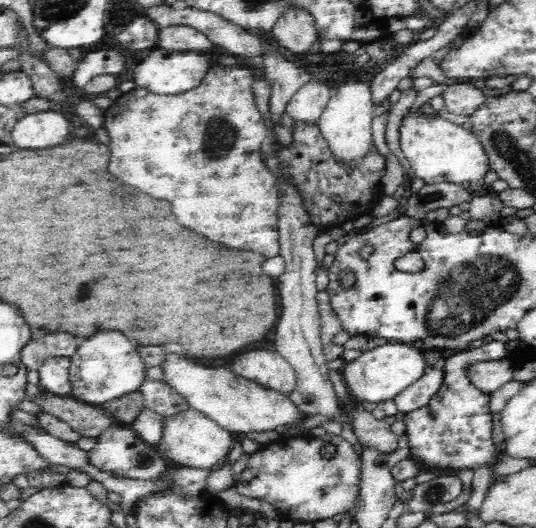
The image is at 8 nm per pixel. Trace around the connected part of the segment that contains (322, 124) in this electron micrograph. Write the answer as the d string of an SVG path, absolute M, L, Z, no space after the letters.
M340 83L337 86L318 125L335 158L343 160L343 163L352 163L360 159L368 151L369 144L373 143L371 124L375 117L375 106L368 83Z

